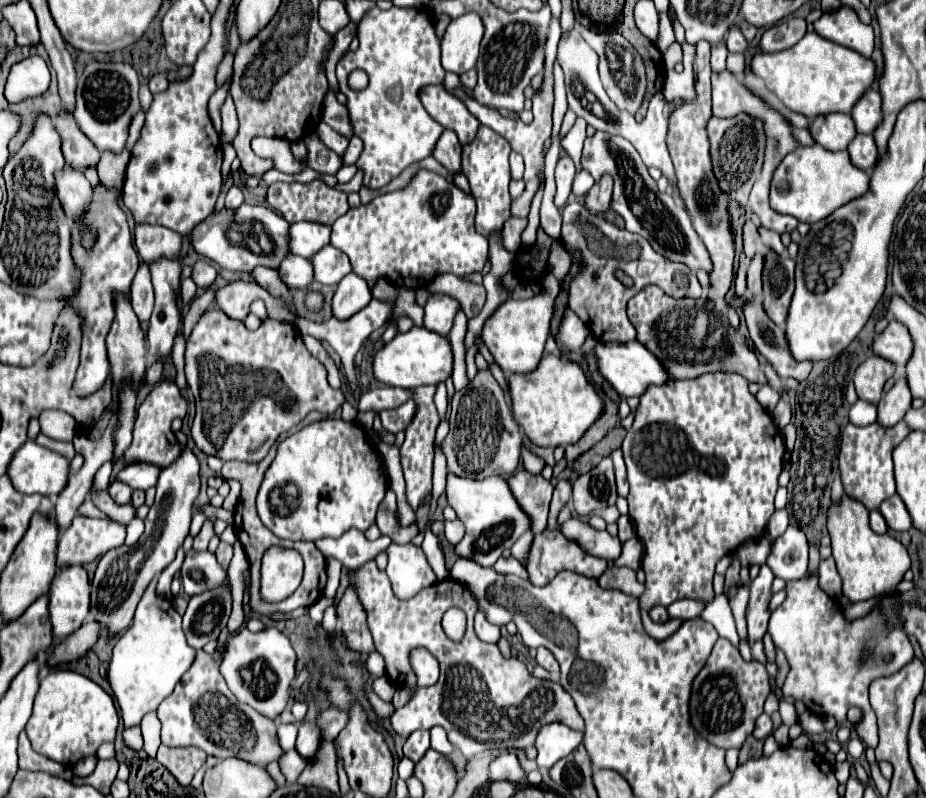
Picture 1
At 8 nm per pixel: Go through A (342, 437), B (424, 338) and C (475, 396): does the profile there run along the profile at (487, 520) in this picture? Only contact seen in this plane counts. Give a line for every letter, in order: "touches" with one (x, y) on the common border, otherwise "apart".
A: apart
B: apart
C: touches (476, 478)

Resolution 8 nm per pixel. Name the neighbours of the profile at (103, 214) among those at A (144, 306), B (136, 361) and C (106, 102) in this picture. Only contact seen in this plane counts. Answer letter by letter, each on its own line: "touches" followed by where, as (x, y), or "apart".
A: touches (133, 277)
B: touches (109, 326)
C: apart

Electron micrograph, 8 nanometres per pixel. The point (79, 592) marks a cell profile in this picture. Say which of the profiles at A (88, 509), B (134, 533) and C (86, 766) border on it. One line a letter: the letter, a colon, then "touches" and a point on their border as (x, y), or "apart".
A: apart
B: apart
C: apart

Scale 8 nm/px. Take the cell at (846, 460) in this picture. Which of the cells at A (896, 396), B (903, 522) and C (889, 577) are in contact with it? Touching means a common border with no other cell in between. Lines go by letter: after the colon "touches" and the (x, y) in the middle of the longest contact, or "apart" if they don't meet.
A: touches (888, 426)
B: touches (884, 500)
C: touches (857, 501)

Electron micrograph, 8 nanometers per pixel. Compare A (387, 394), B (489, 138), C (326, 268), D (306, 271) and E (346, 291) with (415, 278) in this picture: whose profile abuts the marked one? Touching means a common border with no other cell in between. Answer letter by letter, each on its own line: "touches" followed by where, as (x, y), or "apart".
A: apart
B: touches (475, 216)
C: touches (344, 253)
D: apart
E: touches (362, 279)

